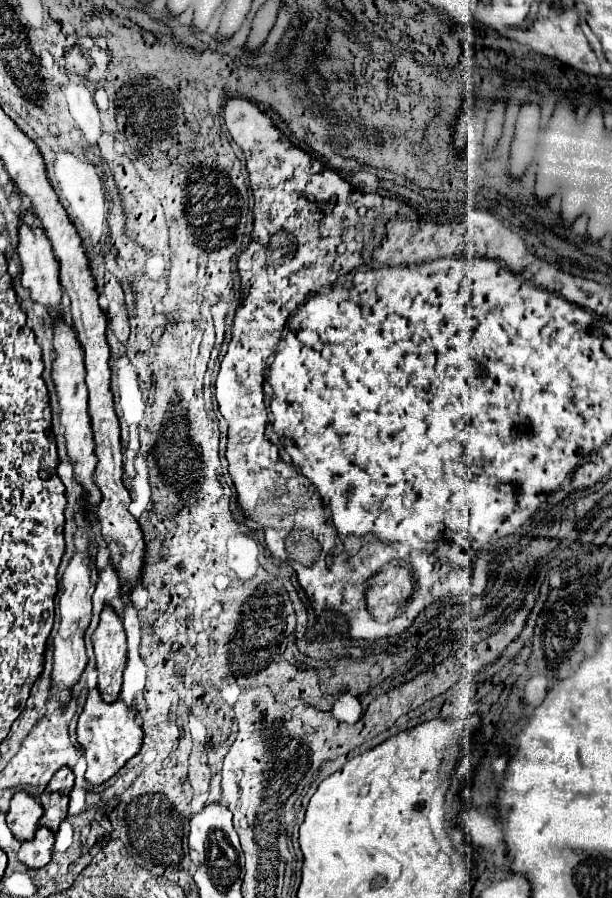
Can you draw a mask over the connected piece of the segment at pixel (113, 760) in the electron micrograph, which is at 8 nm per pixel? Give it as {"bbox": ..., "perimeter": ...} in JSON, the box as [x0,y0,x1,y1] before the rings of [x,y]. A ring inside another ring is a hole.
{"bbox":[76,689,142,785],"perimeter":[[[90,689],[84,709],[78,717],[78,727],[76,727],[76,737],[78,745],[84,749],[84,757],[88,761],[86,769],[86,781],[92,785],[102,785],[108,781],[116,771],[120,771],[142,747],[142,727],[138,721],[136,709],[128,707],[122,697],[114,703],[104,703],[98,689]]]}

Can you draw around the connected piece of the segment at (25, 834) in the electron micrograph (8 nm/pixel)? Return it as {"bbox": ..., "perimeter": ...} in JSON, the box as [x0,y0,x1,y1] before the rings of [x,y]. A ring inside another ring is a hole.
{"bbox":[6,791,44,839],"perimeter":[[[26,791],[14,793],[14,797],[10,801],[10,811],[6,815],[8,827],[12,829],[14,837],[32,839],[34,831],[38,827],[38,819],[42,817],[42,813],[44,813],[44,809],[36,801],[36,797],[32,797]]]}

